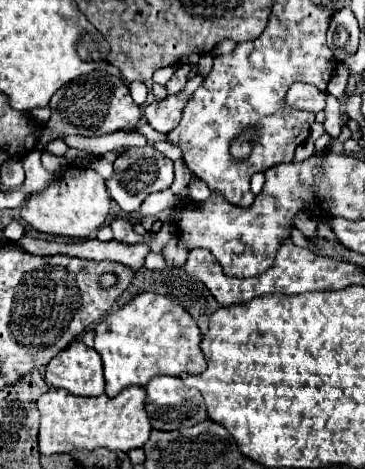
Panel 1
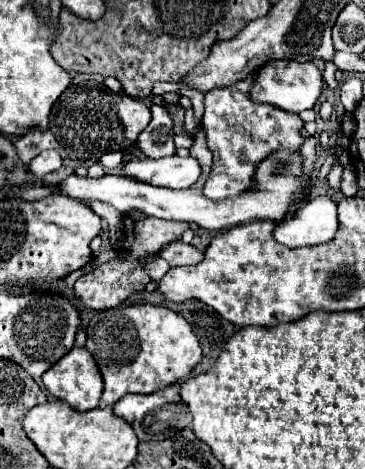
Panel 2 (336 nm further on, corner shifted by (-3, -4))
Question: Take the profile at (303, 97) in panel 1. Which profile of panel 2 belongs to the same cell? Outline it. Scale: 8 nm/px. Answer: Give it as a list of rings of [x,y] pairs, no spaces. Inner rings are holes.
[[[270,60],[254,79],[250,99],[256,103],[268,103],[288,113],[300,113],[312,109],[322,93],[322,75],[314,63],[299,63],[294,60]]]

